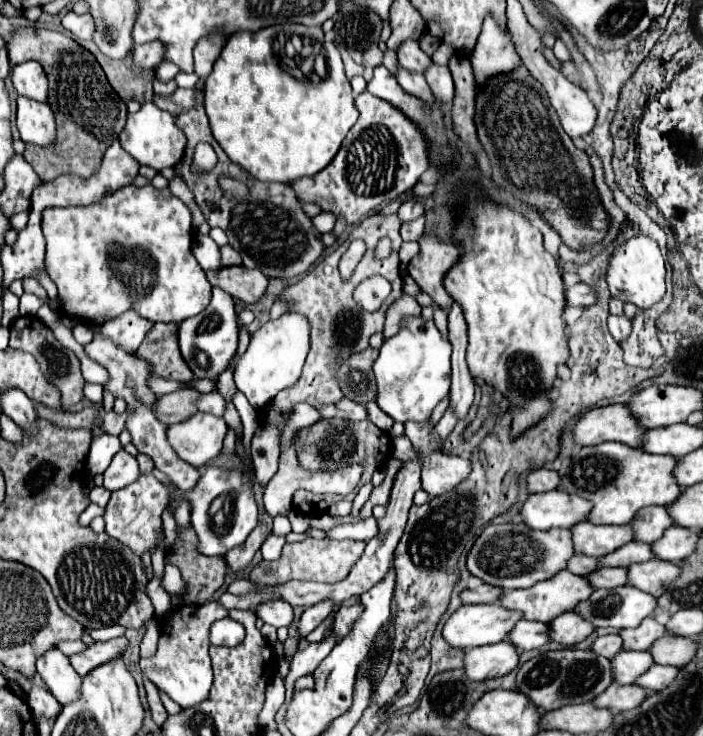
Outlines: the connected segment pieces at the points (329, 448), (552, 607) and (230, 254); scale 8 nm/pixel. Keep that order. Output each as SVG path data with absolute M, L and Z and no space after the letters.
M321 419L313 423L311 427L305 427L297 433L295 449L299 455L299 465L307 471L329 471L345 467L347 463L363 463L363 475L361 483L371 481L371 475L375 469L381 467L389 459L385 455L387 449L387 433L383 433L379 427L375 427L371 421L349 421L349 419Z
M559 571L559 575L553 575L547 581L539 581L537 585L529 587L529 589L513 589L513 591L505 591L497 605L509 609L509 611L523 611L523 619L529 621L543 621L549 623L555 617L559 617L565 611L573 611L575 605L583 599L587 599L593 593L591 585L587 583L585 577L579 575L571 575L569 571Z
M225 245L221 249L221 261L223 261L223 265L239 265L241 263L239 253L231 245Z

